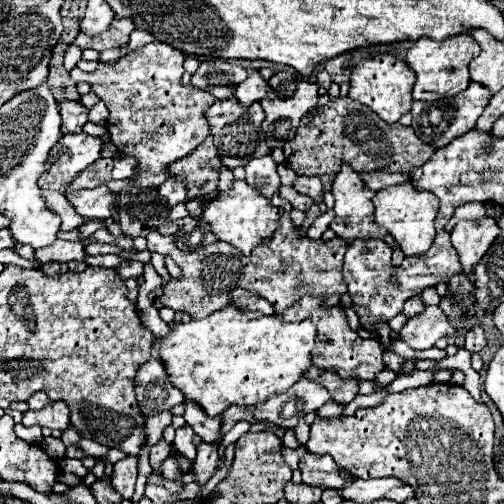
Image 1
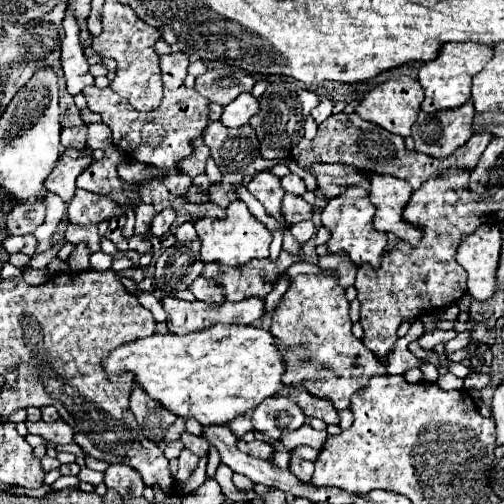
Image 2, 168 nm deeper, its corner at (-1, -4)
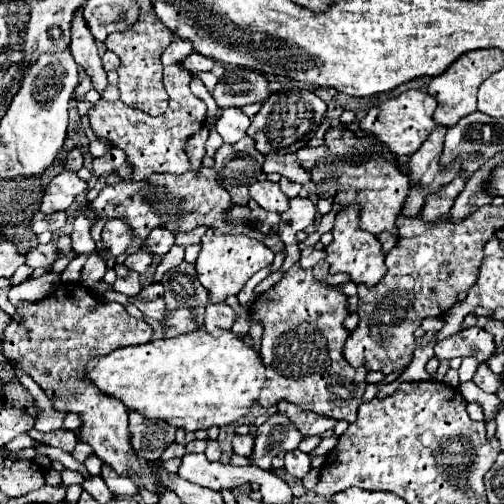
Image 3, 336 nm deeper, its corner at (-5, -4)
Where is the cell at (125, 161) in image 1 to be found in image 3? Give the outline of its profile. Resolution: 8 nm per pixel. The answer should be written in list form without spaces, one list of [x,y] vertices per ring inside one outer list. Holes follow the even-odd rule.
[[[203,126],[197,134],[193,134],[191,138],[189,138],[189,142],[187,142],[187,156],[189,156],[189,160],[191,160],[191,164],[193,164],[193,170],[197,170],[197,168],[201,168],[201,160],[203,160],[203,156],[205,156],[205,140],[207,140],[207,136],[209,136],[209,128],[207,126]]]

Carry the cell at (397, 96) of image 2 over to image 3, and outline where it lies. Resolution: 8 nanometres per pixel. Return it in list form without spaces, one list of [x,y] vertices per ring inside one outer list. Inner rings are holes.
[[[405,90],[399,96],[385,100],[379,106],[373,106],[365,118],[361,118],[361,130],[375,134],[395,156],[411,156],[413,152],[419,150],[419,146],[425,142],[425,138],[435,130],[433,122],[433,112],[437,108],[437,100],[433,100],[427,92],[423,90]]]

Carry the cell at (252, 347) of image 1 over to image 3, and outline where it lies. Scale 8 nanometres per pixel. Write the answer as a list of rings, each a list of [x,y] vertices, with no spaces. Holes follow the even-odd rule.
[[[199,328],[191,334],[181,334],[175,338],[161,338],[139,346],[117,348],[107,356],[93,358],[83,370],[101,392],[119,398],[129,410],[139,410],[149,418],[161,418],[175,428],[185,428],[187,432],[237,422],[251,410],[265,380],[265,366],[259,352],[247,344],[245,338],[221,328],[215,332]]]

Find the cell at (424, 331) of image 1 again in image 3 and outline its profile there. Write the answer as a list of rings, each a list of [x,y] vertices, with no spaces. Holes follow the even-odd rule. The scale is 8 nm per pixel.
[[[471,326],[465,328],[445,340],[439,340],[435,344],[435,356],[439,360],[443,358],[455,358],[455,356],[473,356],[479,362],[485,362],[491,354],[495,352],[495,344],[493,344],[493,334],[485,332],[479,326]]]

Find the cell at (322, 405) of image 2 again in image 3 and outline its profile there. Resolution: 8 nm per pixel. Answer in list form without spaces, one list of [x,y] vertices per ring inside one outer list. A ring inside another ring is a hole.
[[[279,400],[277,402],[277,410],[283,412],[283,414],[289,414],[289,418],[293,420],[293,424],[301,430],[303,436],[321,436],[323,432],[327,430],[333,430],[337,420],[335,418],[329,418],[329,416],[319,416],[315,412],[309,412],[309,410],[303,410],[301,406],[293,404],[293,402],[287,402],[287,400]]]

